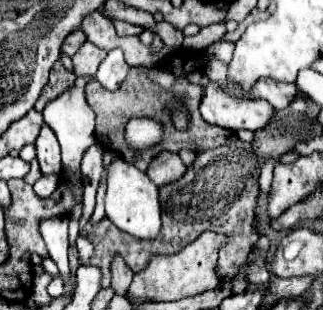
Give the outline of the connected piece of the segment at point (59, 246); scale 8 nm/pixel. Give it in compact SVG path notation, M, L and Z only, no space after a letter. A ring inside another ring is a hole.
M68 217L46 219L40 223L40 233L46 241L48 255L56 261L64 279L68 279L70 271L64 269L64 257L68 257Z

